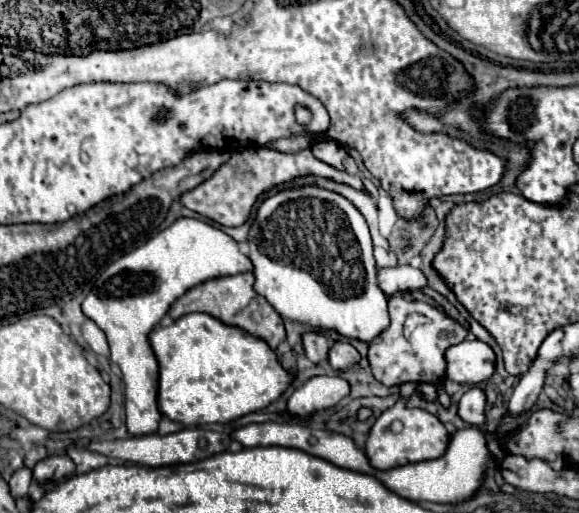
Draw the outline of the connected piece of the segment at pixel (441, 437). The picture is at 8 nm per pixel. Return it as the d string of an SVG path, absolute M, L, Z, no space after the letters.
M397 402L393 408L385 410L375 420L363 450L373 468L391 470L403 464L439 458L441 454L445 454L447 442L449 442L449 434L445 432L445 426L433 414L429 414L423 408L407 408L403 402Z

